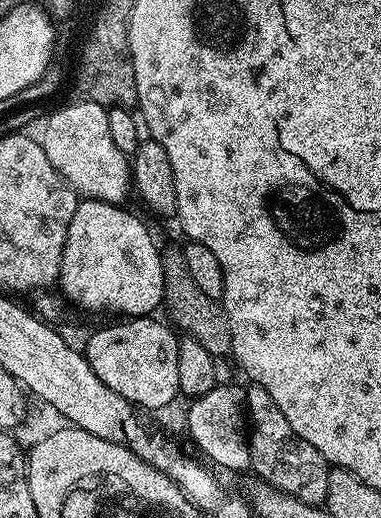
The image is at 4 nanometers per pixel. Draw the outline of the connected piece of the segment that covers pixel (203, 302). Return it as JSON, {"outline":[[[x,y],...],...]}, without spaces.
{"outline":[[[163,246],[160,256],[162,258],[162,303],[164,311],[166,307],[167,313],[170,314],[169,322],[183,336],[200,341],[200,345],[204,345],[204,349],[208,349],[210,355],[229,356],[230,330],[226,325],[226,316],[221,306],[215,300],[204,297],[204,293],[200,293],[200,288],[196,286],[196,281],[192,281],[192,273],[188,273],[188,265],[182,256],[182,247]]]}

